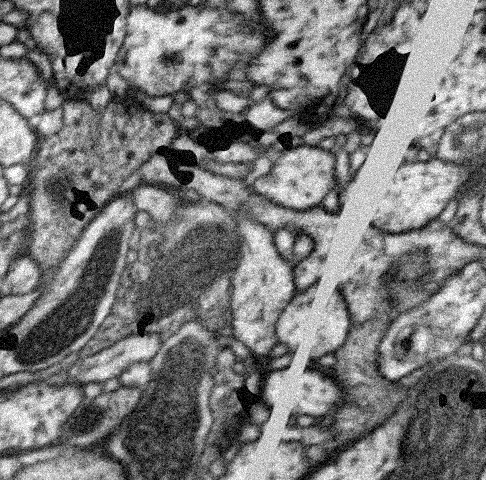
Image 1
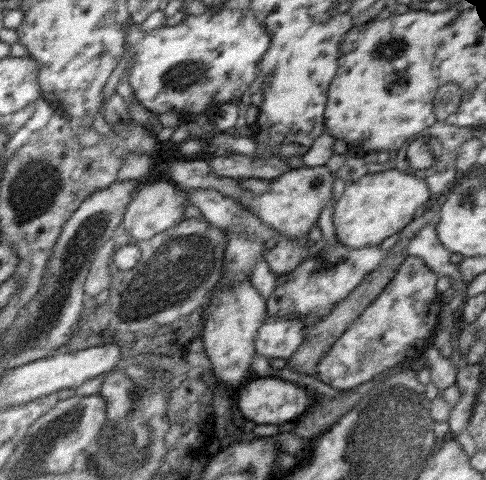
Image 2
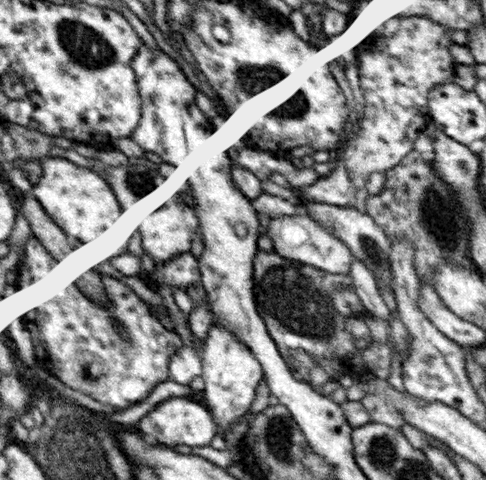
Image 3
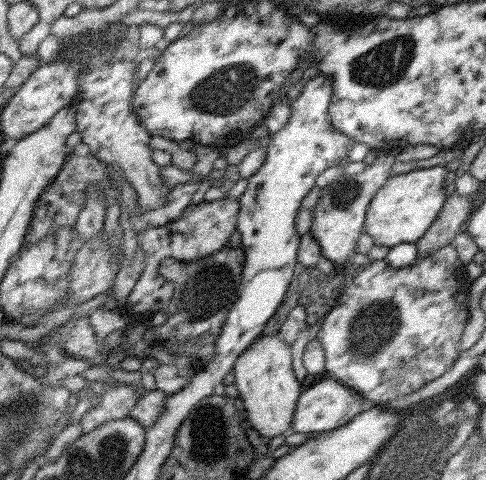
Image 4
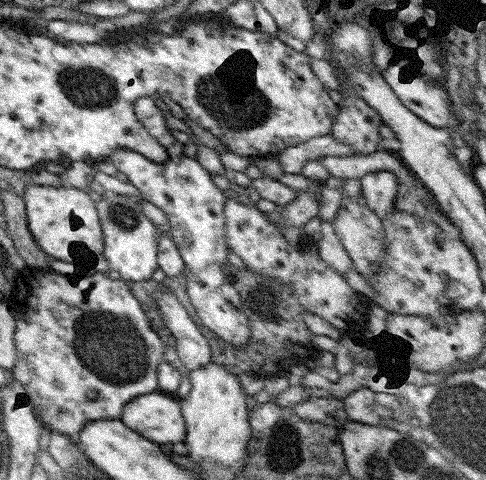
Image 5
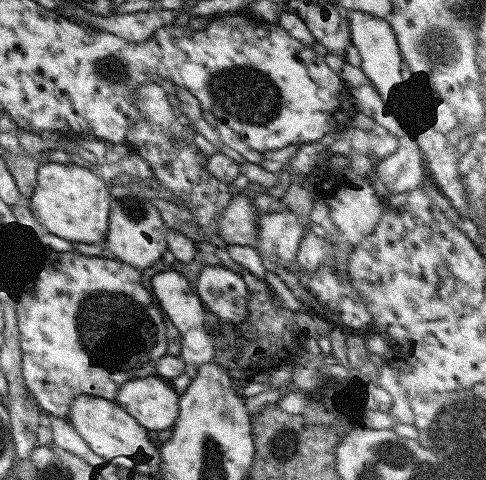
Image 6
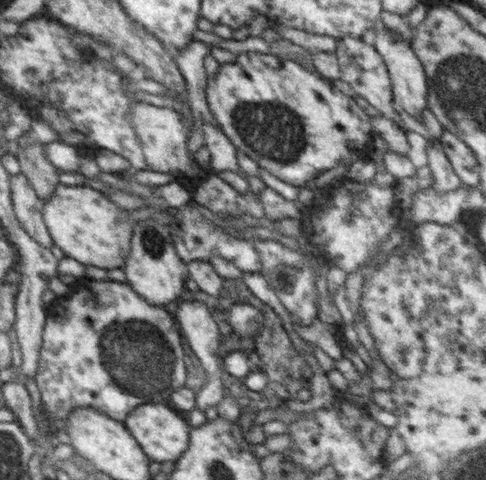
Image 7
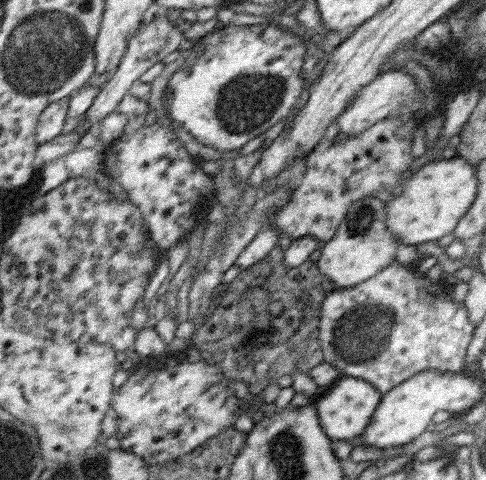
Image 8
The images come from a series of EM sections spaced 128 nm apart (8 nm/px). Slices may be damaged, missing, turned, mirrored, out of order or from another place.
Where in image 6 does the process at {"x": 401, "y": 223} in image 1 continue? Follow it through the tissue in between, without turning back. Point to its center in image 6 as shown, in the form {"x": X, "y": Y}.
{"x": 71, "y": 202}

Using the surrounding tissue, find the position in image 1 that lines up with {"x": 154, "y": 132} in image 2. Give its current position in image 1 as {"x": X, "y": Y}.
{"x": 163, "y": 122}

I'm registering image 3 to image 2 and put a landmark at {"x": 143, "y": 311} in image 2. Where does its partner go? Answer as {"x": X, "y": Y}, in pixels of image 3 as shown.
{"x": 323, "y": 338}

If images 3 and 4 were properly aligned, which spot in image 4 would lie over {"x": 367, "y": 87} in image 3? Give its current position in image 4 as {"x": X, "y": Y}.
{"x": 124, "y": 80}

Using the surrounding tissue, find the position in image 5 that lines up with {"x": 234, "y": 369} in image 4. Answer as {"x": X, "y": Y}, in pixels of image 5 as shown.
{"x": 249, "y": 378}

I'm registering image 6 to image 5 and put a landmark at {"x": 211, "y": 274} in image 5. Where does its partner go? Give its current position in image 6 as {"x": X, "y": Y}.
{"x": 219, "y": 263}

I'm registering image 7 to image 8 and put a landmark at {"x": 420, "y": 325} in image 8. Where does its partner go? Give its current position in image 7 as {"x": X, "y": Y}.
{"x": 84, "y": 348}

